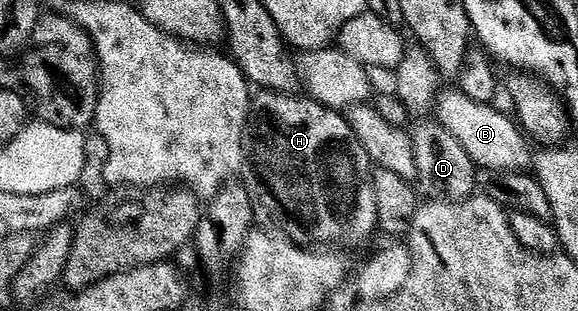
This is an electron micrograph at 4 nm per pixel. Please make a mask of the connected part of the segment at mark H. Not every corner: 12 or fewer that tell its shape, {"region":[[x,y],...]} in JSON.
{"region":[[262,91],[242,135],[257,224],[299,247],[378,229],[341,112]]}

